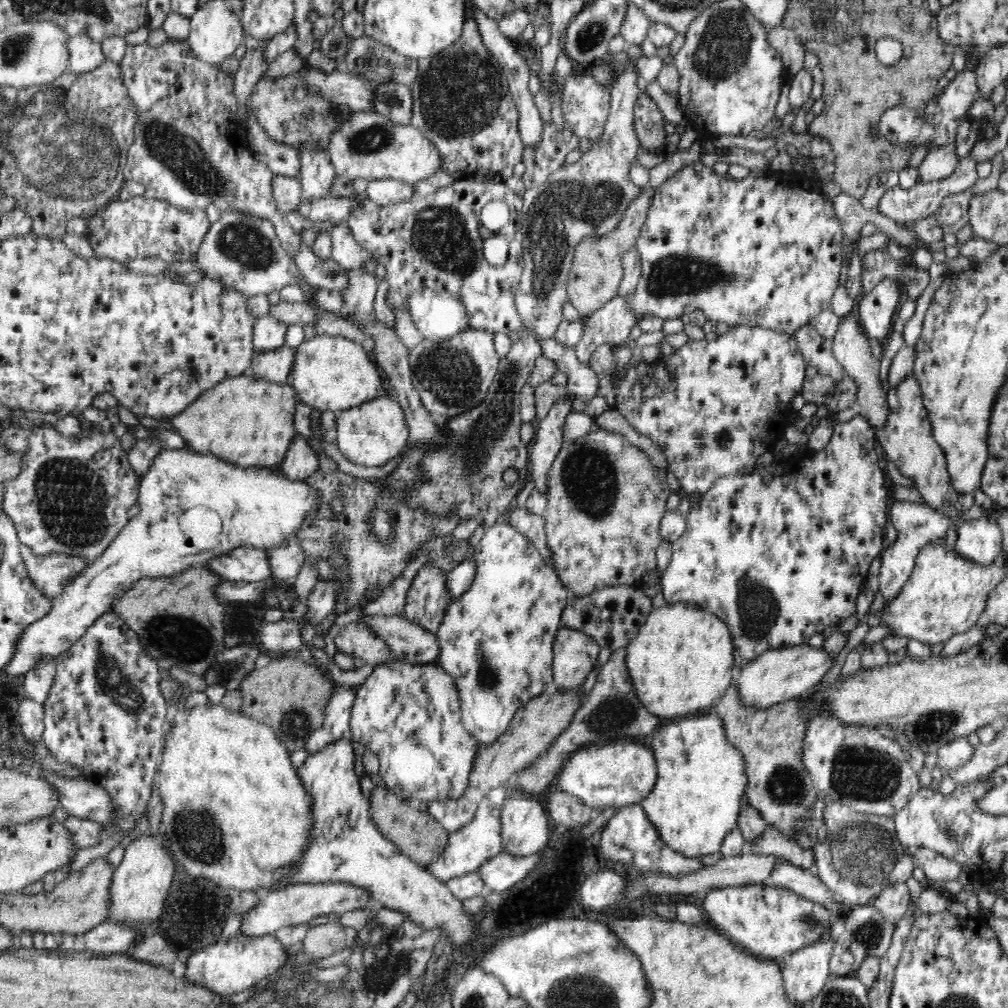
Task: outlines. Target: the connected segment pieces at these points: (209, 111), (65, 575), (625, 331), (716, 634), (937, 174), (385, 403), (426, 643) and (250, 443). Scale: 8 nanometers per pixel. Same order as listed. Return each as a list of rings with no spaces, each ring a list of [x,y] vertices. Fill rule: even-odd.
[[[186,39],[184,41],[170,40],[167,42],[166,46],[152,46],[147,42],[139,45],[128,45],[124,58],[121,60],[121,78],[126,89],[128,89],[129,96],[136,103],[137,106],[137,123],[135,126],[135,139],[128,150],[128,164],[124,167],[125,180],[135,180],[140,182],[142,186],[147,188],[152,188],[154,190],[154,195],[157,199],[166,201],[168,204],[173,204],[174,206],[180,208],[198,208],[206,209],[210,205],[216,205],[218,210],[224,211],[240,211],[246,215],[254,217],[262,217],[263,219],[268,219],[272,225],[274,225],[276,236],[280,239],[282,246],[286,249],[286,252],[291,256],[291,258],[298,265],[300,273],[304,280],[313,287],[319,287],[320,289],[327,289],[332,292],[344,292],[348,286],[350,286],[350,279],[348,279],[346,271],[342,269],[342,266],[338,265],[334,260],[330,259],[328,262],[320,261],[319,257],[315,255],[310,247],[304,243],[302,237],[299,234],[294,233],[294,230],[287,223],[287,219],[284,214],[279,210],[275,204],[273,197],[272,181],[275,174],[268,168],[267,164],[256,160],[251,152],[248,145],[248,136],[246,135],[246,129],[240,123],[237,118],[239,113],[239,102],[238,97],[234,92],[234,79],[228,73],[225,72],[223,65],[212,65],[209,63],[204,63],[202,60],[198,59],[196,55],[193,54],[192,47],[189,46]]]
[[[21,544],[21,555],[29,578],[48,599],[60,596],[67,584],[87,565],[78,556],[56,553],[39,555],[24,544]]]
[[[618,295],[591,317],[584,318],[588,326],[581,342],[574,347],[580,363],[588,364],[592,352],[602,344],[614,347],[625,345],[632,328],[638,322],[637,316],[628,307],[628,300],[630,296]]]
[[[692,603],[667,604],[652,609],[624,650],[626,668],[636,695],[644,708],[663,722],[710,711],[715,702],[724,696],[737,673],[734,647],[727,624],[720,617]]]
[[[955,144],[933,148],[918,167],[920,182],[927,183],[946,178],[955,171],[958,163]]]
[[[384,393],[362,406],[346,409],[335,421],[337,446],[346,459],[362,466],[381,467],[402,454],[407,446],[409,428],[399,402]]]
[[[403,615],[358,616],[358,622],[370,627],[383,639],[395,660],[412,665],[437,662],[440,654],[437,636]]]
[[[247,373],[224,379],[214,388],[203,392],[199,399],[188,406],[184,412],[170,418],[170,422],[173,424],[174,431],[186,441],[189,450],[214,455],[228,463],[242,467],[272,467],[283,462],[286,450],[297,437],[298,433],[294,429],[297,398],[297,390],[290,382],[268,382]]]

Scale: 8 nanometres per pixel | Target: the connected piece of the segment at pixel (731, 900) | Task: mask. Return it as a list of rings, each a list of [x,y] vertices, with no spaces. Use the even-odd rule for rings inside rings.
[[[752,884],[714,887],[703,896],[703,907],[721,932],[740,948],[768,959],[781,961],[791,952],[818,942],[830,927],[837,911],[816,904],[783,887]]]

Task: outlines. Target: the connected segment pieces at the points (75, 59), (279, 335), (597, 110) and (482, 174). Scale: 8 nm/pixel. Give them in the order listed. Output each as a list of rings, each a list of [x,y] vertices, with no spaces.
[[[86,35],[70,36],[68,48],[69,72],[75,75],[94,72],[106,60],[101,43],[92,40]]]
[[[271,315],[258,317],[254,328],[254,354],[272,352],[286,346],[288,328],[288,325]]]
[[[574,74],[564,84],[564,98],[562,98],[563,118],[574,135],[578,138],[590,138],[592,144],[603,134],[605,122],[610,110],[611,94],[590,74]]]
[[[471,17],[464,21],[463,31],[461,32],[460,38],[451,44],[448,48],[441,50],[436,57],[428,59],[417,59],[418,61],[418,75],[416,81],[410,86],[411,95],[413,100],[411,125],[413,127],[419,128],[420,132],[429,139],[429,142],[437,148],[438,154],[441,155],[441,170],[447,171],[454,179],[458,181],[469,180],[469,181],[488,181],[494,183],[504,183],[508,176],[513,175],[514,164],[521,162],[523,155],[523,140],[519,131],[519,112],[517,104],[514,102],[513,96],[511,95],[509,84],[502,71],[502,67],[493,58],[491,52],[486,48],[483,43],[478,23],[474,21]]]

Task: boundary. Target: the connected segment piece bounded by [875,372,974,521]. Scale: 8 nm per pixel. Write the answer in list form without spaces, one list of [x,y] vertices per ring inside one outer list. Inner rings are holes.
[[[913,372],[906,374],[902,382],[887,390],[887,398],[889,414],[884,426],[875,433],[880,444],[888,458],[897,465],[902,476],[914,478],[915,487],[922,494],[926,504],[956,521],[963,512],[968,512],[974,506],[974,497],[972,493],[963,494],[952,488],[948,477],[947,460],[943,449],[934,440],[933,429],[923,404],[923,394],[916,375]]]

